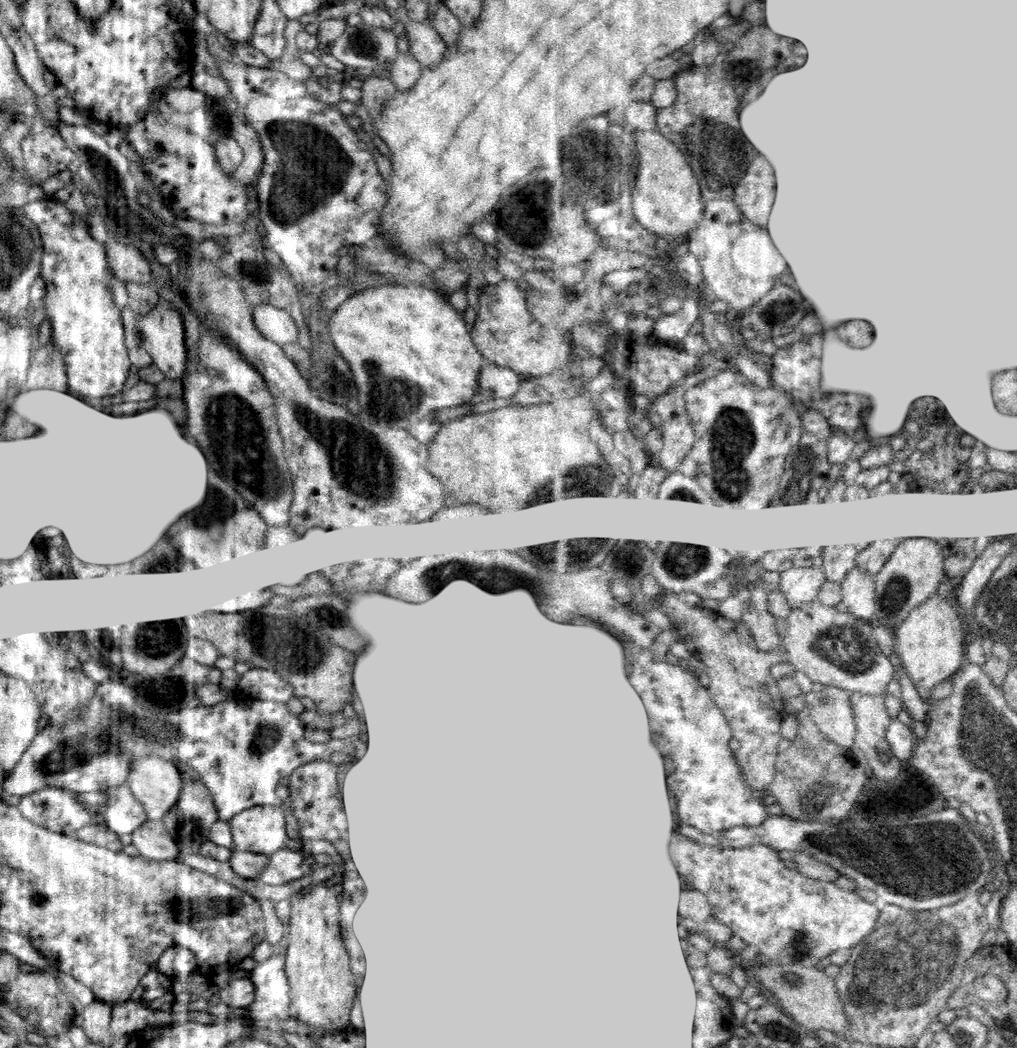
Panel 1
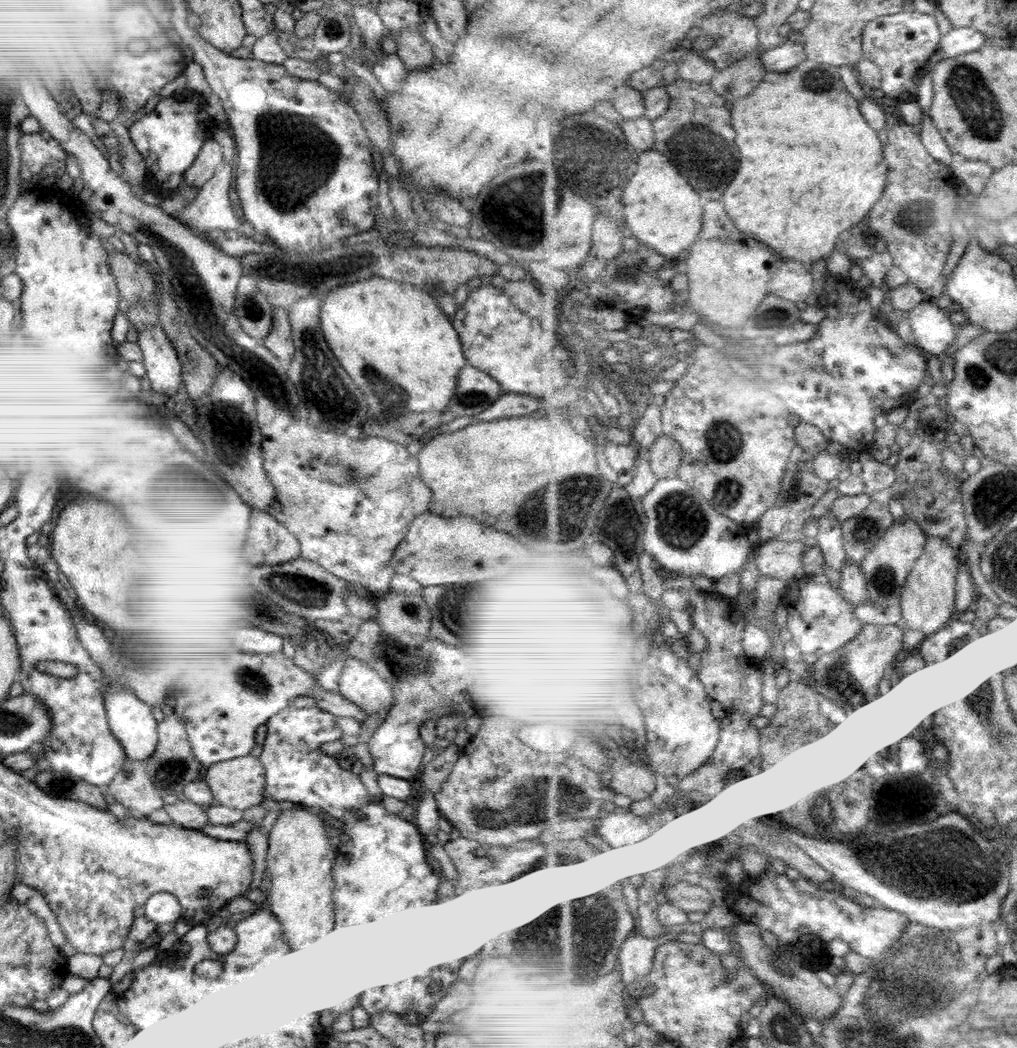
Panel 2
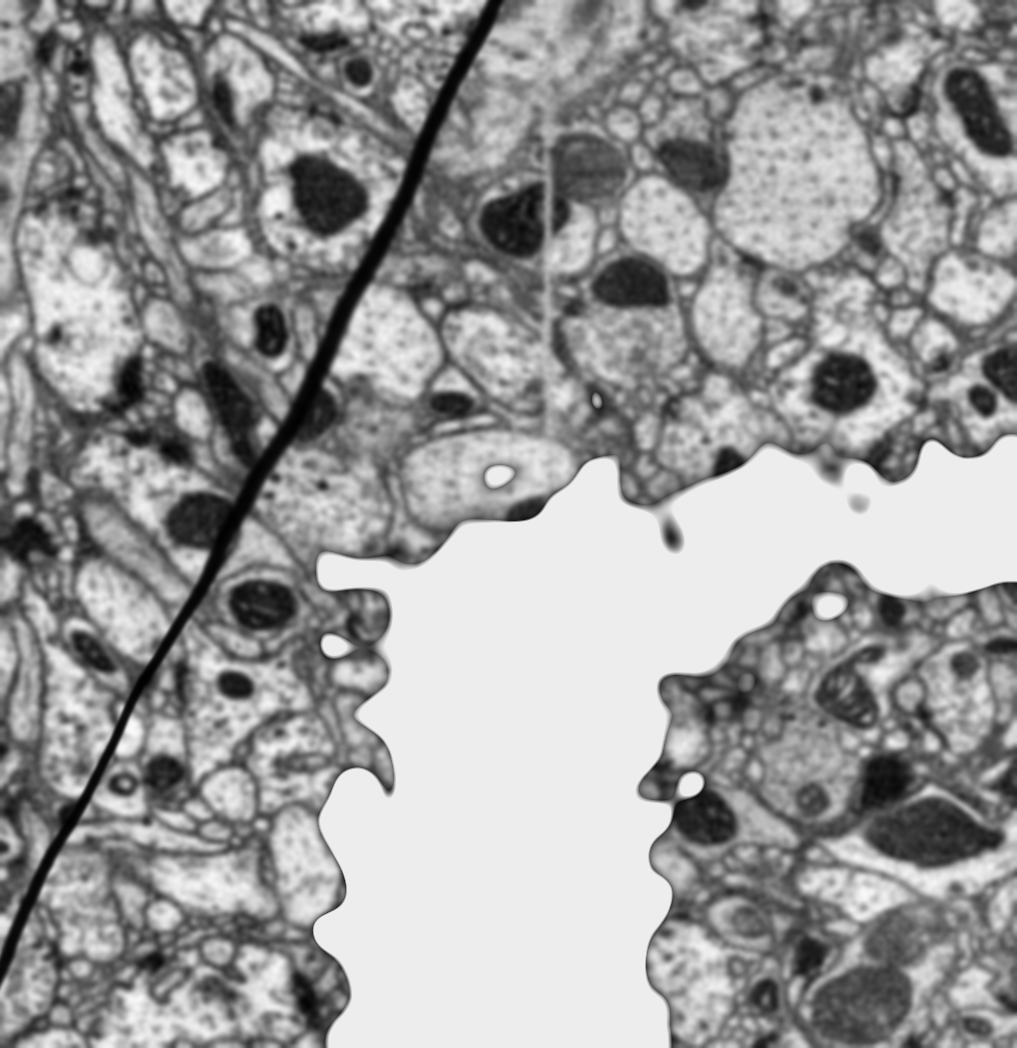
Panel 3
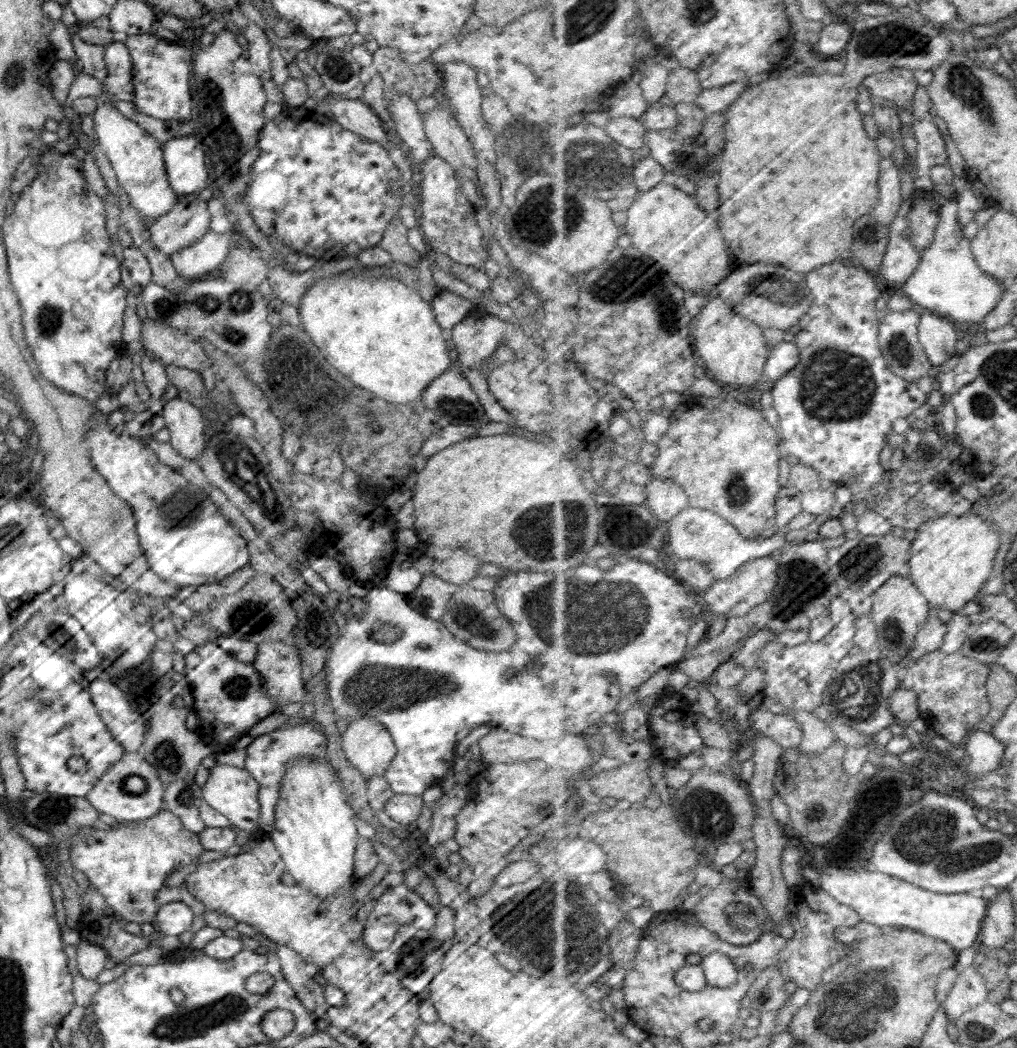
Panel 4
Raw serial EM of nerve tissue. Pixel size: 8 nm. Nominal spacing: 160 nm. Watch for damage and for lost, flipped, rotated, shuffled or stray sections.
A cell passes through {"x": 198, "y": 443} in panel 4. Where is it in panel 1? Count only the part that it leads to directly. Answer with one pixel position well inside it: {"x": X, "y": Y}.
{"x": 163, "y": 333}

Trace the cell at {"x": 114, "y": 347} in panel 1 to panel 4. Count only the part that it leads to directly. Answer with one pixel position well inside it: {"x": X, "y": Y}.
{"x": 60, "y": 260}

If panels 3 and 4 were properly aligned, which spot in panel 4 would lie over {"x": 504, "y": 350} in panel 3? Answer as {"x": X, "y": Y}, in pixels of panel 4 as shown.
{"x": 518, "y": 357}

